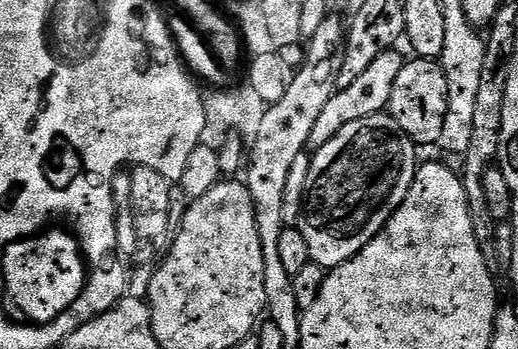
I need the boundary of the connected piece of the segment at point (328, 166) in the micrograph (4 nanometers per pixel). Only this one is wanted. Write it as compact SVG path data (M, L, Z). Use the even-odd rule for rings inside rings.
M379 114L360 118L360 122L348 122L348 126L344 126L344 130L340 130L340 134L336 134L336 138L328 142L328 146L313 153L300 221L300 229L313 263L327 270L340 266L364 246L368 246L368 242L372 242L376 234L380 234L380 230L402 205L412 186L420 167L417 151L419 149L414 141L408 138L408 134L404 134L404 130L400 130L400 126L396 126L390 115Z

